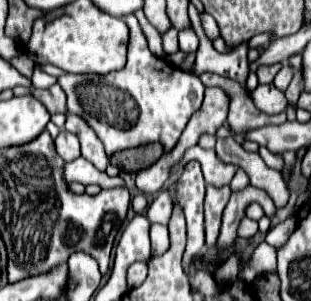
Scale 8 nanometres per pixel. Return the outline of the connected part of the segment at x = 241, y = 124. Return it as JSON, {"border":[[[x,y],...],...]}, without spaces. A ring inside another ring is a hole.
{"border":[[[226,80],[226,84],[222,84],[222,88],[232,96],[230,98],[230,112],[228,112],[228,124],[234,130],[250,130],[250,128],[258,128],[258,126],[266,126],[266,124],[284,124],[286,122],[286,114],[264,114],[260,112],[250,94],[234,80]]]}

